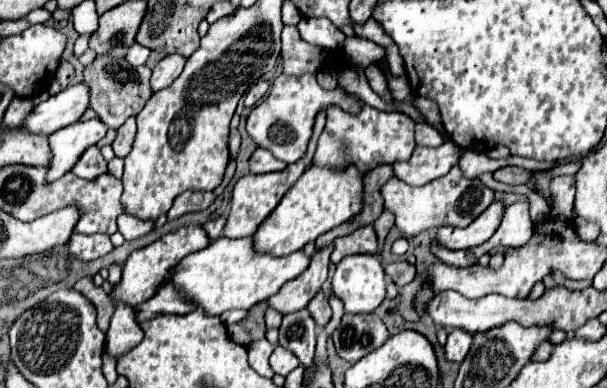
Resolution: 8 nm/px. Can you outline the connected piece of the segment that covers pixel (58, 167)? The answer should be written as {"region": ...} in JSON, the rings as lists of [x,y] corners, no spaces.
{"region":[[[93,117],[89,121],[77,121],[73,125],[67,125],[53,135],[49,135],[51,149],[53,149],[53,159],[49,165],[47,181],[59,179],[63,173],[71,171],[71,165],[75,165],[77,157],[91,145],[95,145],[105,133],[107,125],[99,119]]]}

